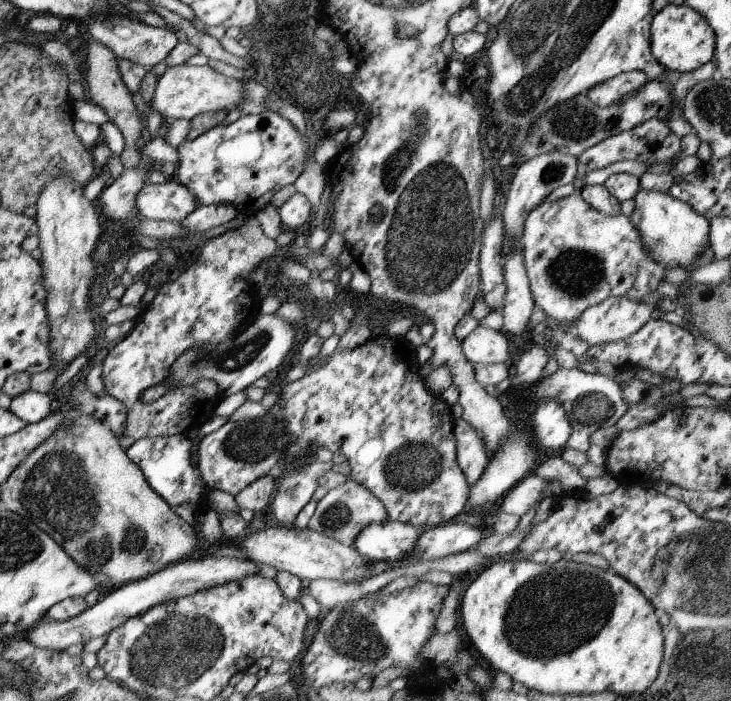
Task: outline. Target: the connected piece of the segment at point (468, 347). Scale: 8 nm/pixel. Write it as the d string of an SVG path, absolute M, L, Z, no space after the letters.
M477 326L461 340L463 356L475 366L487 364L503 364L507 360L507 338L505 332L491 330L487 326Z

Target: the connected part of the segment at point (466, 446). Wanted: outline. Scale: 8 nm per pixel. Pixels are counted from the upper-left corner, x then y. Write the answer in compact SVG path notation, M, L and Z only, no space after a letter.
M465 420L453 422L453 438L457 442L457 464L467 484L475 486L475 482L481 478L489 464L489 454L483 444L483 438Z

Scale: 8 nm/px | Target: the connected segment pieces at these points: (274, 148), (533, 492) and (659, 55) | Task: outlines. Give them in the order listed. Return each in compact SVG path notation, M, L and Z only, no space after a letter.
M265 112L259 116L243 116L237 118L229 126L217 126L209 132L199 134L195 140L185 140L179 148L179 164L177 164L177 174L175 180L191 194L195 194L199 206L213 206L213 204L231 204L239 214L255 216L259 210L263 210L271 196L281 190L283 186L295 184L299 174L303 172L305 156L307 156L307 140L295 132L295 128L281 118L275 112Z
M525 476L521 478L501 500L501 512L503 514L517 514L519 518L533 508L541 500L541 492L547 490L547 480L539 476Z
M665 6L653 14L651 22L651 54L667 72L691 74L693 70L705 66L713 60L715 54L715 32L707 20L693 8L683 6Z

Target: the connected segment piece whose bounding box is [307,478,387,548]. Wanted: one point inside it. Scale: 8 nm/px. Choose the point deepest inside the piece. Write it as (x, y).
(343, 512)

